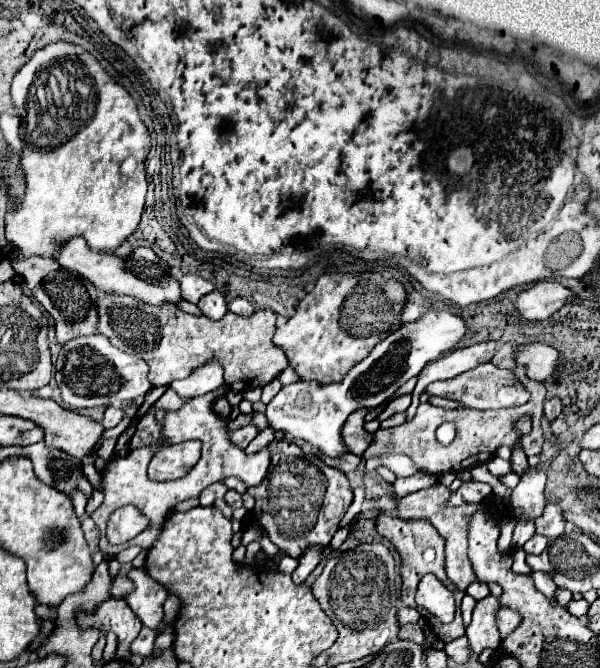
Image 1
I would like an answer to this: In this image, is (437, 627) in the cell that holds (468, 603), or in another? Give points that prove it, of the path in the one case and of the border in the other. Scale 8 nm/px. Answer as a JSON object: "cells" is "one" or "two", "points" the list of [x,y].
{"cells":"two","points":[[459,607],[462,611],[462,618],[465,629]]}

